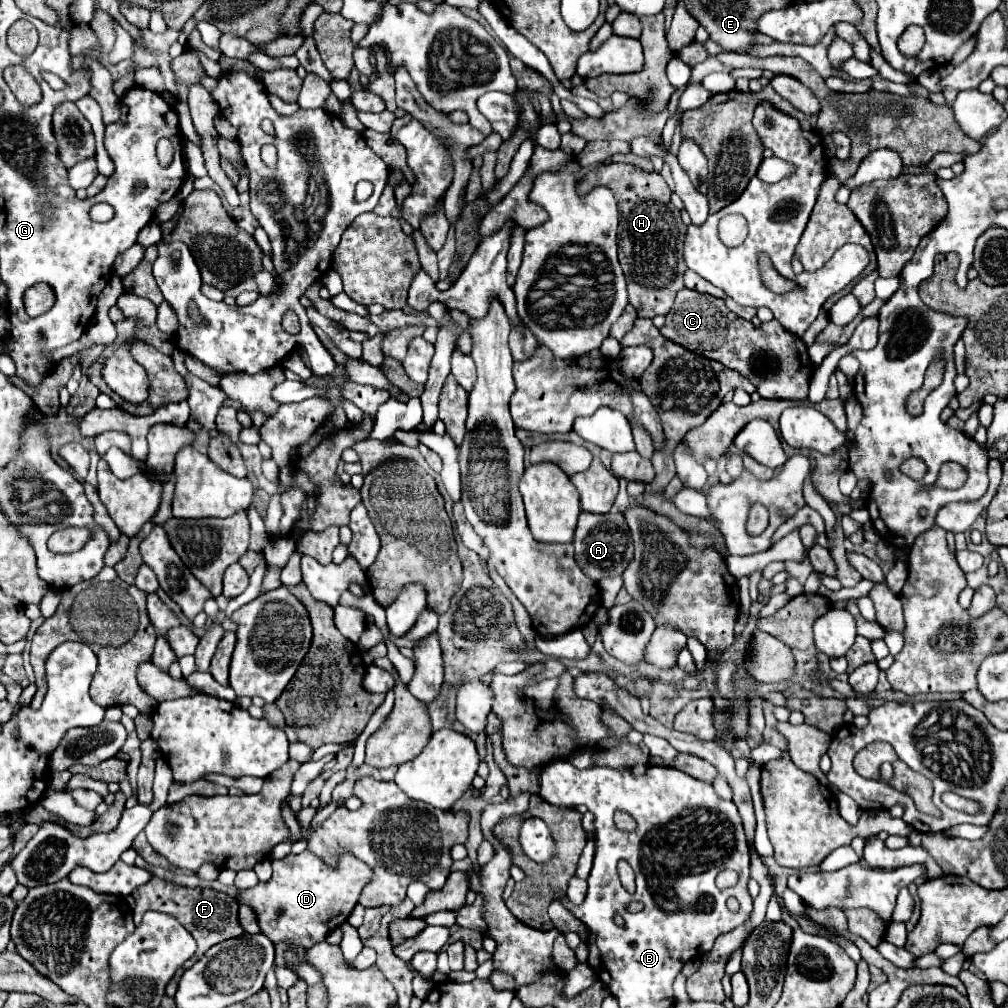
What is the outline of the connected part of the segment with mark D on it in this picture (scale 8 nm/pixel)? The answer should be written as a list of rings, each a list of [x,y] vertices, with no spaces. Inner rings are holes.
[[[305,850],[297,856],[289,854],[283,860],[273,860],[273,876],[269,882],[259,882],[255,888],[243,890],[239,896],[241,904],[249,904],[259,920],[261,932],[271,940],[271,942],[289,942],[295,946],[315,946],[317,942],[325,940],[327,934],[333,930],[333,924],[327,924],[329,920],[343,916],[347,918],[351,910],[355,908],[361,890],[371,882],[373,870],[369,870],[367,864],[357,860],[351,854],[343,854],[339,860],[339,868],[333,870],[329,868],[321,858],[317,858],[313,852]]]

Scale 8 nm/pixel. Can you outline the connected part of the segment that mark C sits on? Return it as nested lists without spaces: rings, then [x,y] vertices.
[[[683,288],[677,292],[675,304],[665,316],[661,334],[667,340],[687,348],[689,352],[717,360],[723,366],[743,374],[757,386],[761,398],[779,398],[779,400],[807,398],[809,380],[815,370],[809,360],[807,346],[801,338],[783,330],[783,326],[777,320],[753,326],[751,322],[733,314],[723,300]]]

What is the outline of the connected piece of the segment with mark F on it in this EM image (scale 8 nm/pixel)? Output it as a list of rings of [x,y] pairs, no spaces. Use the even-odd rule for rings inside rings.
[[[153,878],[143,886],[137,886],[137,890],[133,890],[133,898],[137,902],[135,910],[133,910],[133,918],[135,924],[139,924],[139,920],[143,918],[143,914],[147,910],[159,910],[169,912],[171,916],[175,916],[187,930],[189,934],[195,938],[197,942],[197,952],[193,958],[203,958],[203,954],[215,946],[217,942],[229,940],[229,938],[239,938],[245,934],[245,930],[241,930],[239,918],[237,918],[237,910],[239,910],[239,902],[237,898],[225,894],[225,892],[217,892],[215,888],[189,888],[189,886],[181,886],[169,880],[161,880],[161,878]]]

